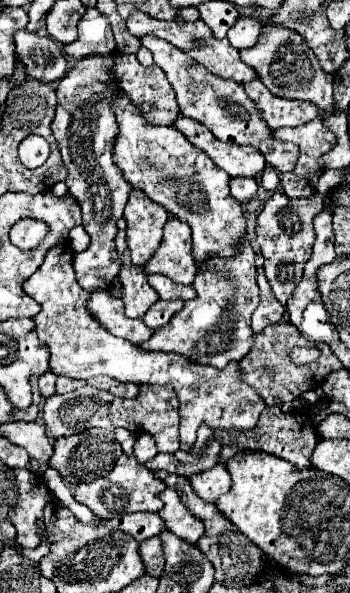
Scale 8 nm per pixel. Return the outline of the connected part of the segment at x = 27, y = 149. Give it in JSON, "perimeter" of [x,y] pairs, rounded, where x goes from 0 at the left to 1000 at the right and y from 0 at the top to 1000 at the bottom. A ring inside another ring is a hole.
{"perimeter":[[[83,226],[54,243],[54,270],[71,283],[117,280],[140,263],[140,239],[106,226]]]}

